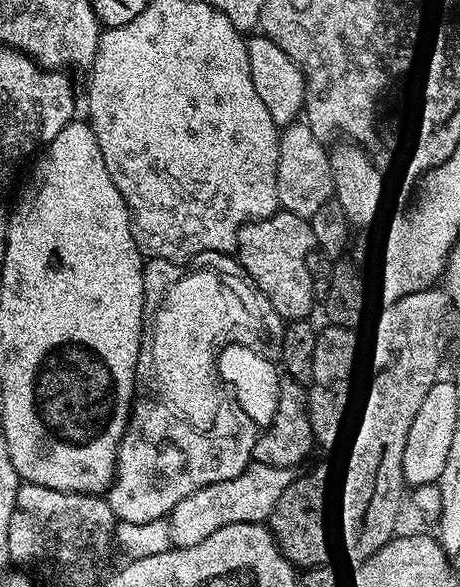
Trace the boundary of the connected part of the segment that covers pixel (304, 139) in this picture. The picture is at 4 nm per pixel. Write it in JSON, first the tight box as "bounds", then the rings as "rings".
{"bounds":[276,122,334,218],"rings":[[[304,122],[288,124],[281,129],[276,162],[276,194],[281,211],[307,218],[331,203],[334,183],[330,169],[330,153],[327,145],[318,140],[316,134],[312,134],[312,130]]]}

